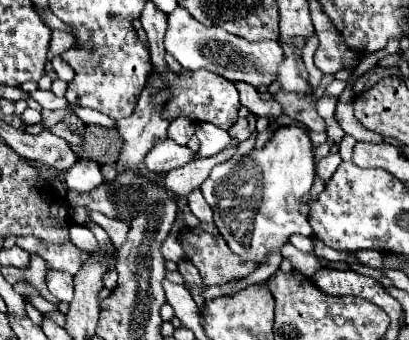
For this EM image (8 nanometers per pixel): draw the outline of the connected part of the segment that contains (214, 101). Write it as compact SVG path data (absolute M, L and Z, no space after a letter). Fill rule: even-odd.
M150 69L148 75L148 85L156 91L168 91L170 99L164 105L164 117L168 121L174 121L176 117L188 117L194 123L212 123L220 129L230 129L236 119L238 119L238 91L232 81L226 81L224 77L218 77L216 73L210 73L206 69L198 71L186 71L182 69L180 73L172 69ZM160 81L160 83L158 83Z

